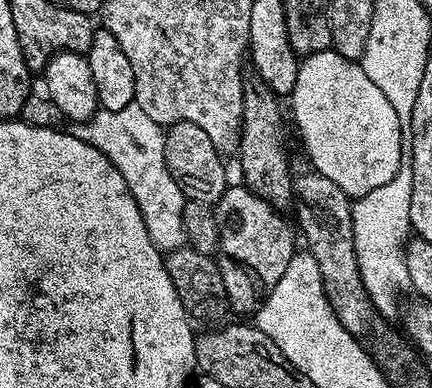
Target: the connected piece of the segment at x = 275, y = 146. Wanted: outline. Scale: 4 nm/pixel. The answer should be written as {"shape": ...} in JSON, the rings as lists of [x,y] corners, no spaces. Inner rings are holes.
{"shape":[[[252,77],[245,82],[238,160],[244,170],[243,186],[273,207],[284,209],[294,199],[294,175],[288,172],[288,159],[284,156],[284,115],[280,112],[280,103],[281,100],[261,79]]]}

